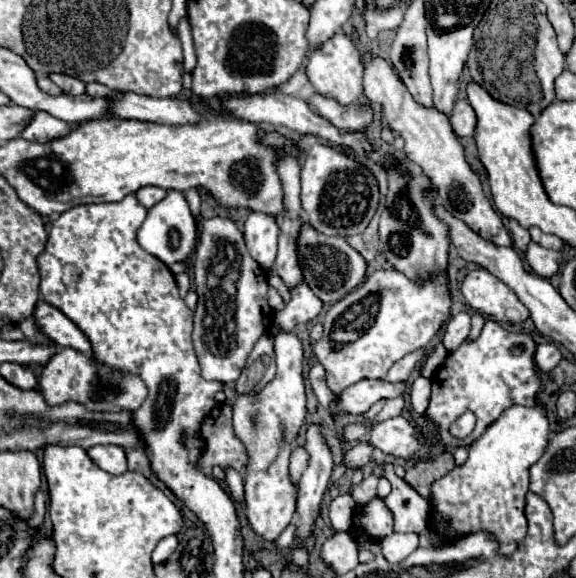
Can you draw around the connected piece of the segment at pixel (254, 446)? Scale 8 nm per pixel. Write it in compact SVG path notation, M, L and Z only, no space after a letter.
M270 329L276 343L276 377L256 395L238 397L234 405L234 429L248 447L246 517L252 529L266 541L274 541L292 521L296 509L296 487L288 475L292 441L306 423L306 389L302 379L302 343L294 333Z

